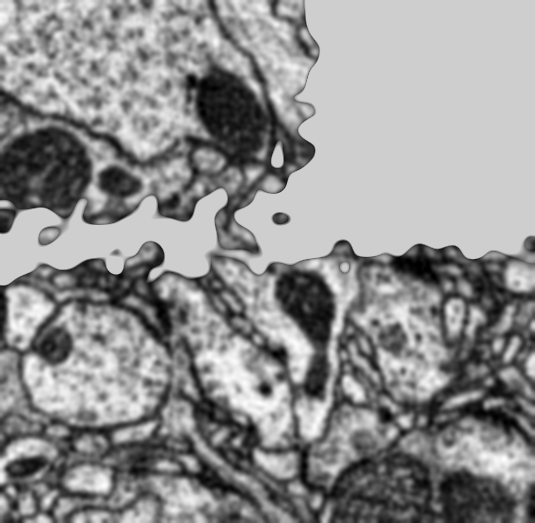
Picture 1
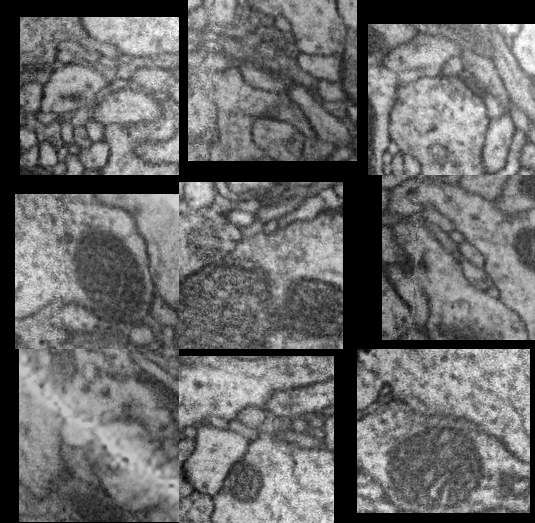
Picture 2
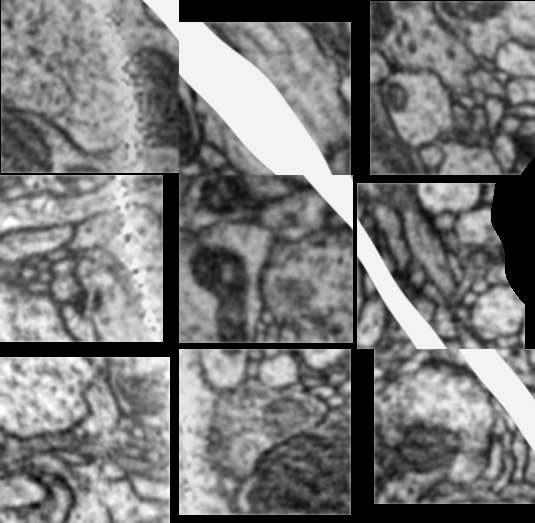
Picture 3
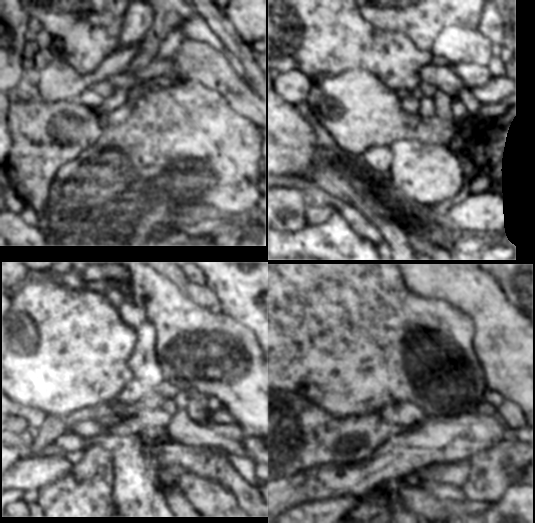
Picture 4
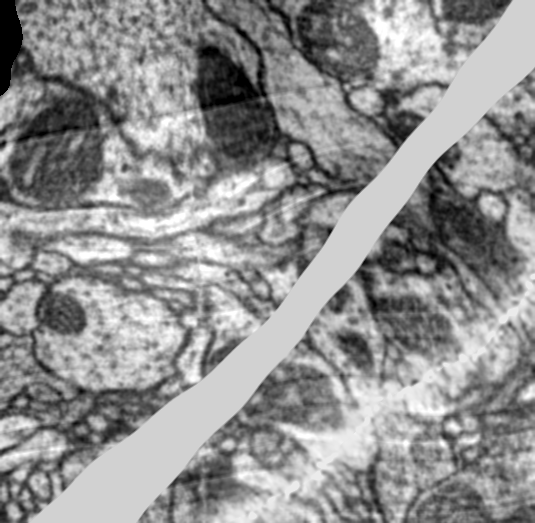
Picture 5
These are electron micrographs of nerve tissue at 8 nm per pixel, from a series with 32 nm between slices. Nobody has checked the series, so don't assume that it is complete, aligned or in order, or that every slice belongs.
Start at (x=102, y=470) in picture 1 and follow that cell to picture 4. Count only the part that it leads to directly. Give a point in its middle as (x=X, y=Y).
(x=29, y=475)

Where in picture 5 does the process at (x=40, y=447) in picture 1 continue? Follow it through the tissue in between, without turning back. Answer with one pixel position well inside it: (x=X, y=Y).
(x=11, y=429)

